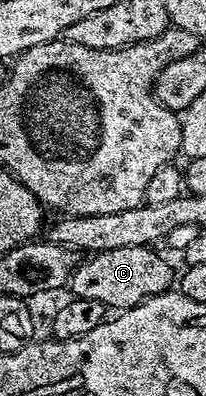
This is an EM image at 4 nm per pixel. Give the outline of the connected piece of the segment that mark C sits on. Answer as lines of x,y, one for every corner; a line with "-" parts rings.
125,246
89,255
84,258
88,260
81,259
73,269
70,289
75,298
90,298
94,302
102,302
108,310
123,310
141,304
151,296
169,291
174,284
171,266
156,250
152,246

